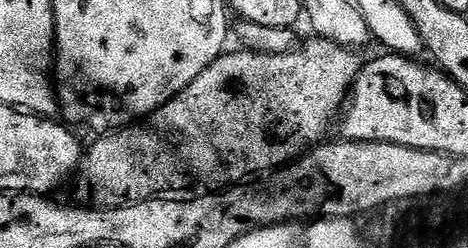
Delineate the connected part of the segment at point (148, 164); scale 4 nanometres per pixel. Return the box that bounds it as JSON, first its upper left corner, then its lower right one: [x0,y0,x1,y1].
[78,36,362,209]

